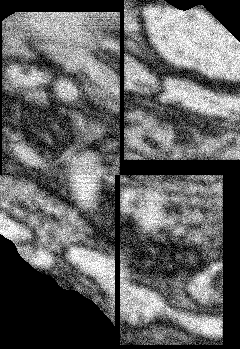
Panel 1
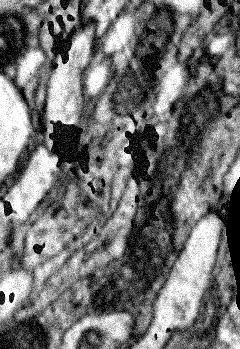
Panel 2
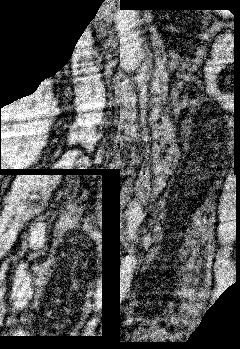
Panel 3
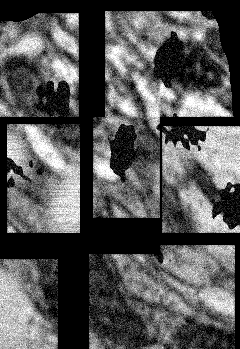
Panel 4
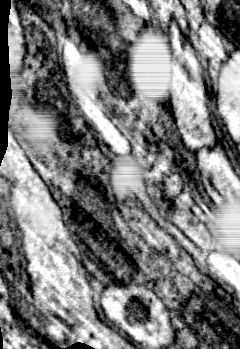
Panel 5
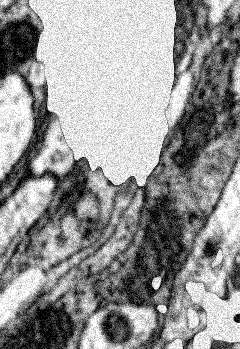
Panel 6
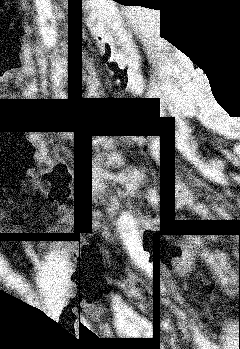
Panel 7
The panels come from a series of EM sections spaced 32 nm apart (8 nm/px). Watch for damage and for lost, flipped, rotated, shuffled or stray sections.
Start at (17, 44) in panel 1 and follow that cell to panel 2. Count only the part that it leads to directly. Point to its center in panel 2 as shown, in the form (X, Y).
(103, 9)

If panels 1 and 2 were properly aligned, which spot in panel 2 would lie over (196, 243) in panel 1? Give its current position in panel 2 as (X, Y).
(89, 293)

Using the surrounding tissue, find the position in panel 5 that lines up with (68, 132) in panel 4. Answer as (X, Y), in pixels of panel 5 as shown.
(109, 68)

